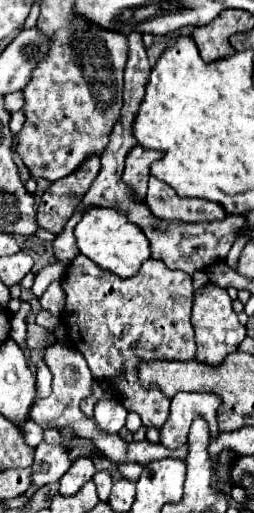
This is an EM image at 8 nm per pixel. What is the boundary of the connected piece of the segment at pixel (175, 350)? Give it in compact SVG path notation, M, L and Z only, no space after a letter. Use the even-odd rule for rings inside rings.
M77 256L65 274L65 282L61 280L61 286L67 294L65 310L61 312L61 320L67 326L67 338L73 342L77 350L85 356L91 374L99 380L111 380L117 376L121 368L129 368L129 376L125 376L125 402L121 404L127 410L133 410L141 416L143 426L155 426L159 428L169 414L169 398L161 396L161 392L145 392L137 384L137 376L133 376L133 364L137 360L191 360L195 358L195 340L193 340L193 326L191 326L191 300L193 300L193 282L187 272L169 270L163 260L145 260L141 270L123 280L119 276L113 276L111 272L99 268L93 264L87 256Z

